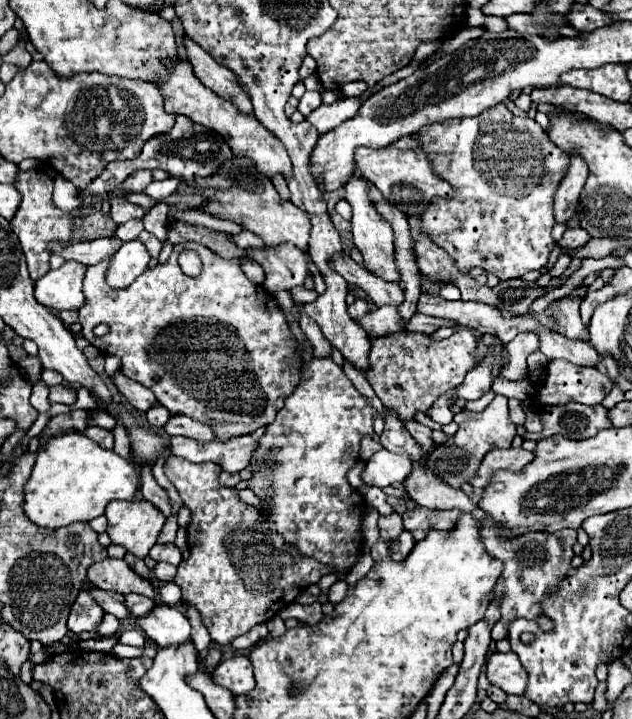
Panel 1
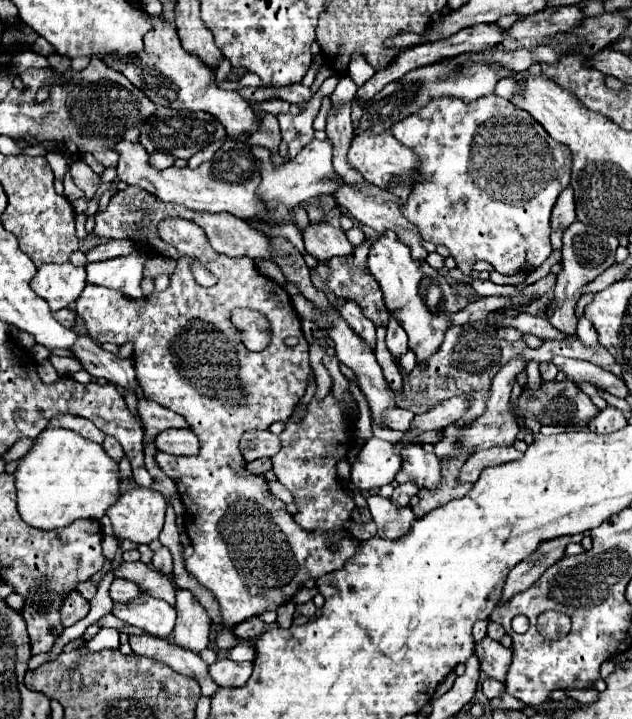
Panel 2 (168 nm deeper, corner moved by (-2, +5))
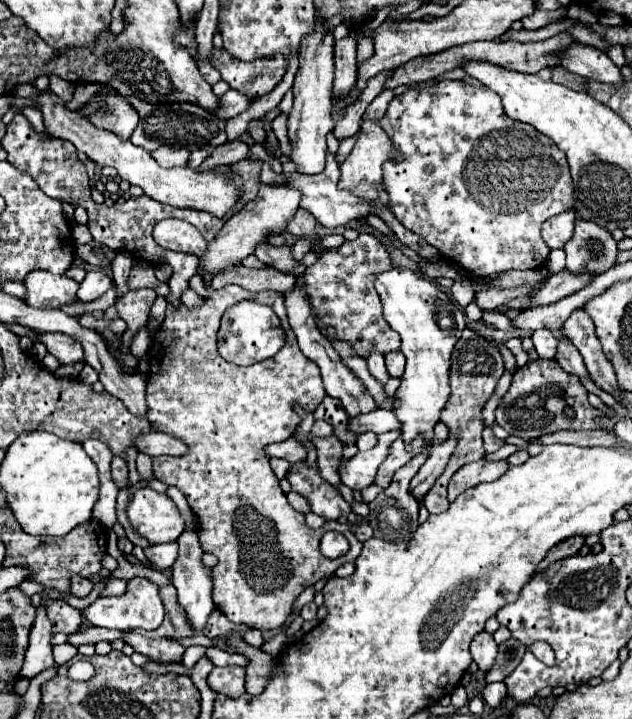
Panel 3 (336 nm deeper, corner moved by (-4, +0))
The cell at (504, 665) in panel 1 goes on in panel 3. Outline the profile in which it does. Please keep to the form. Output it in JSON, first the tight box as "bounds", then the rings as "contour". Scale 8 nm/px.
{"bounds":[470,631,498,671],"contour":[[[480,631],[472,643],[470,643],[470,653],[472,653],[472,659],[478,663],[478,667],[482,671],[488,671],[496,659],[496,653],[498,653],[498,645],[496,641],[492,639],[490,633],[486,631]]]}

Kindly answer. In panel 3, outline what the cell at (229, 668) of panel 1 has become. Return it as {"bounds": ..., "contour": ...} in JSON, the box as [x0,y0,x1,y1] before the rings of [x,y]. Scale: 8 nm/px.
{"bounds":[208,667,246,699],"contour":[[[214,667],[208,675],[208,685],[216,693],[222,693],[234,699],[246,693],[244,675],[246,675],[244,667]]]}

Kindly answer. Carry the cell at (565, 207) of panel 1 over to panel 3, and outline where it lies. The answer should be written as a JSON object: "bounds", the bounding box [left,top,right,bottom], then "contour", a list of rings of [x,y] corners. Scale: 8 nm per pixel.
{"bounds":[542,211,574,249],"contour":[[[564,211],[542,225],[542,239],[550,249],[562,249],[574,233],[574,211]]]}

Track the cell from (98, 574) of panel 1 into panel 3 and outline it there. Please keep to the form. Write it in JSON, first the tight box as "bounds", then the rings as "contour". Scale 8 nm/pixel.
{"bounds":[154,585,194,639],"contour":[[[172,585],[162,587],[160,595],[162,595],[162,601],[164,601],[166,619],[162,621],[162,627],[154,631],[154,635],[158,635],[158,637],[172,637],[172,639],[192,637],[194,629],[190,627],[190,623],[186,623],[186,613],[182,611],[180,603],[176,601],[174,587]]]}

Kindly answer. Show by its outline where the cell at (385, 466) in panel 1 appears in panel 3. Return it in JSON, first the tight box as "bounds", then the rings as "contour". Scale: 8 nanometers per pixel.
{"bounds":[338,431,400,491],"contour":[[[388,431],[378,435],[378,445],[370,451],[358,451],[352,459],[342,461],[338,467],[338,475],[342,485],[348,485],[352,491],[362,491],[364,487],[374,483],[376,471],[380,463],[386,459],[386,451],[392,441],[400,437],[400,431]]]}

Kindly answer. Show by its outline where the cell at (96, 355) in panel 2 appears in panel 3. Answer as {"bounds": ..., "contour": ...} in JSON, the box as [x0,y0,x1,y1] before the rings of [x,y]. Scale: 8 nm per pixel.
{"bounds":[34,331,84,365],"contour":[[[34,331],[34,333],[38,337],[38,341],[42,341],[46,345],[48,353],[52,353],[62,365],[84,361],[84,351],[76,339],[70,339],[66,335],[42,335],[38,331]]]}

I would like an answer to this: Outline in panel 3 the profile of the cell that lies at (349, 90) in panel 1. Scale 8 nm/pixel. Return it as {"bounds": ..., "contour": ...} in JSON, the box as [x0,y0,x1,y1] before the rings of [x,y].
{"bounds":[358,37,374,63],"contour":[[[358,37],[358,63],[370,59],[374,53],[374,41],[372,37]]]}

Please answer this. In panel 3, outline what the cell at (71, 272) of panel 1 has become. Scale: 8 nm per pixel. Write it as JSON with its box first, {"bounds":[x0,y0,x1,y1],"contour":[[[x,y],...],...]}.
{"bounds":[22,271,78,309],"contour":[[[32,271],[22,281],[26,287],[26,303],[36,309],[60,309],[76,301],[78,283],[66,275],[52,275],[48,271]]]}

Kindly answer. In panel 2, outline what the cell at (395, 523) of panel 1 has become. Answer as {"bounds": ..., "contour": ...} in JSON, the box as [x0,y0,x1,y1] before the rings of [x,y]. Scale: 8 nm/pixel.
{"bounds":[392,484,418,506],"contour":[[[400,484],[396,490],[394,490],[394,494],[392,494],[392,502],[396,504],[396,506],[408,506],[408,502],[410,502],[410,496],[414,496],[418,492],[418,486],[412,486],[412,484]]]}

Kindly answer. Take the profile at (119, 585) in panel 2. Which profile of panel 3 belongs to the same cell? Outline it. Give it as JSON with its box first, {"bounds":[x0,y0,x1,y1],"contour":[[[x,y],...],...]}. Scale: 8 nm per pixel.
{"bounds":[100,577,126,597],"contour":[[[110,577],[104,585],[104,589],[100,591],[100,595],[104,597],[110,597],[110,595],[122,595],[126,591],[126,581],[124,579],[116,579],[116,577]]]}

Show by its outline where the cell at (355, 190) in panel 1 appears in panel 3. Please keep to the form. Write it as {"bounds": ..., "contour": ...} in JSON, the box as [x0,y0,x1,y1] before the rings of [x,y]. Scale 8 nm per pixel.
{"bounds":[376,267,466,453],"contour":[[[392,267],[392,271],[380,273],[376,277],[376,291],[380,293],[384,319],[402,339],[402,353],[406,357],[406,371],[396,389],[394,413],[402,423],[402,439],[406,447],[418,437],[424,439],[422,453],[434,441],[434,427],[438,423],[438,413],[450,397],[450,359],[454,345],[458,343],[462,331],[466,329],[464,311],[446,295],[436,281],[426,279],[418,271]]]}

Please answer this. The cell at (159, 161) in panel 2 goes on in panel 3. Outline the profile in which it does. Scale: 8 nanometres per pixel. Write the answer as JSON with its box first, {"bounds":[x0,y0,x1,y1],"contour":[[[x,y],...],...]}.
{"bounds":[152,147,190,167],"contour":[[[160,147],[158,151],[152,153],[152,157],[162,165],[162,167],[186,167],[190,159],[190,151],[186,149],[174,149],[174,147]]]}

